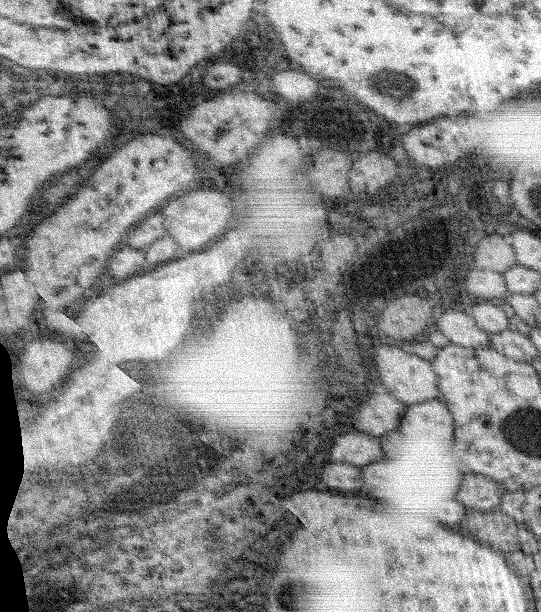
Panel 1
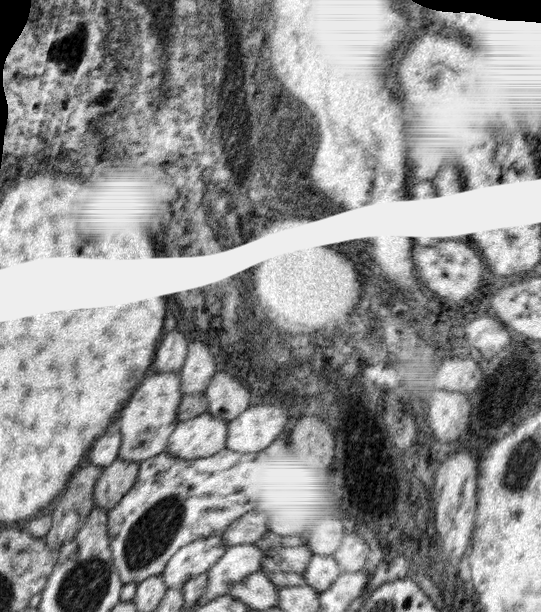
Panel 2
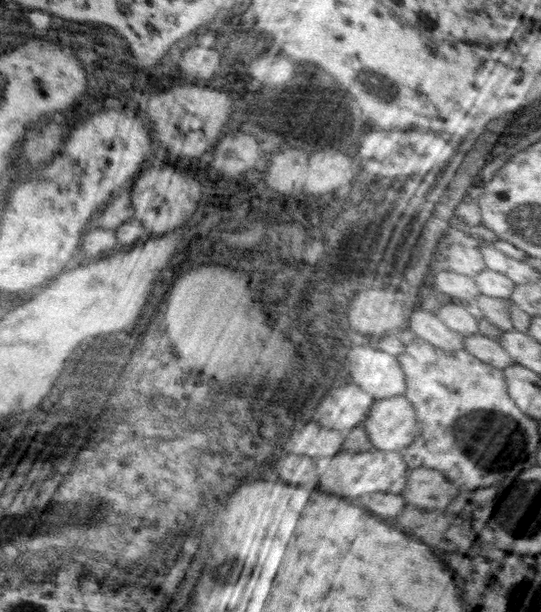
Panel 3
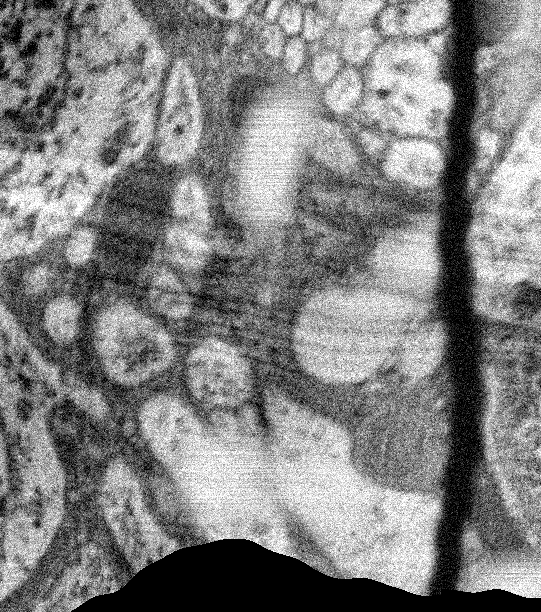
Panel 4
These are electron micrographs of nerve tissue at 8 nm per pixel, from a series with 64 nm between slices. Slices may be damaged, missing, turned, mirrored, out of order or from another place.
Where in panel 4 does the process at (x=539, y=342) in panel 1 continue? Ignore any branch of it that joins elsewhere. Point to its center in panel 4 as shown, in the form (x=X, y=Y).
(x=360, y=6)

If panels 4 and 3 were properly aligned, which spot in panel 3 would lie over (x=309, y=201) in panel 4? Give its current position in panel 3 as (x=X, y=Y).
(x=322, y=286)

